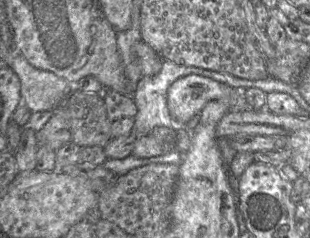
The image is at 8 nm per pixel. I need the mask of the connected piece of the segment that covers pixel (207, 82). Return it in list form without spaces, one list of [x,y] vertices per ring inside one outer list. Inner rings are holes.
[[[193,74],[171,84],[167,91],[167,105],[174,122],[187,125],[212,100],[226,100],[231,111],[248,109],[243,90]]]

